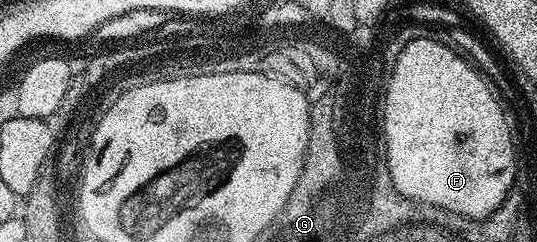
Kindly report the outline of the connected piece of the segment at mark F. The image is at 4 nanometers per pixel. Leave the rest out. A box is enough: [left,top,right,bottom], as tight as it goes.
[385,38,517,214]

